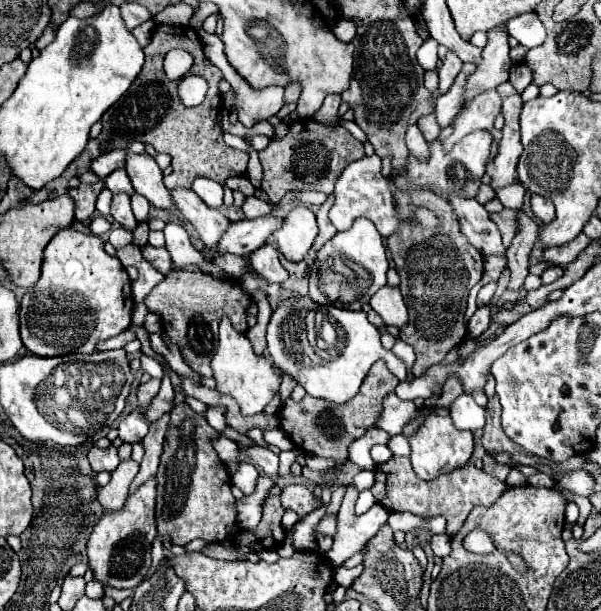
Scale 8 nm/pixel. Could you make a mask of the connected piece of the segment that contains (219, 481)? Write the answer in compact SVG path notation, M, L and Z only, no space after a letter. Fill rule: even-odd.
M182 401L178 403L170 413L170 427L166 431L166 443L164 453L158 467L158 497L156 497L156 523L158 533L168 535L174 545L186 545L188 541L200 537L204 541L224 541L228 537L228 531L232 525L236 525L236 499L230 489L230 473L228 467L220 461L216 449L212 447L212 441L218 437L218 431L208 425L208 421L202 415L196 415L194 409Z

